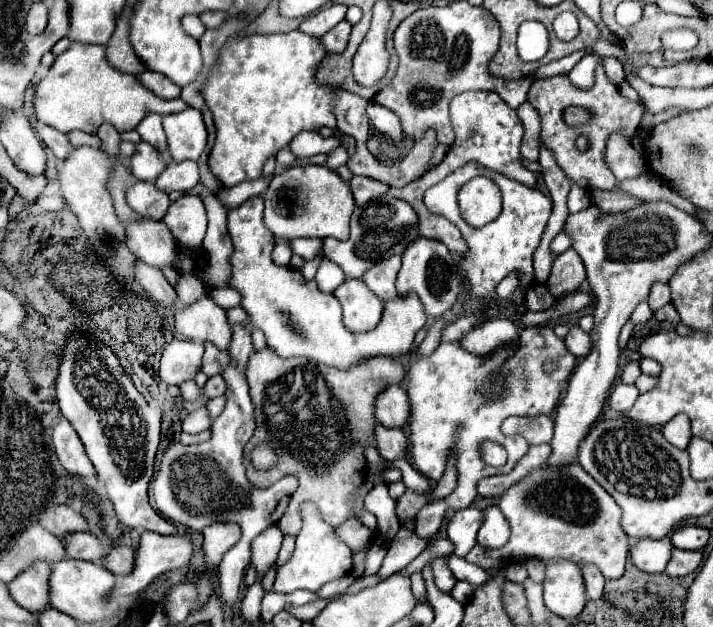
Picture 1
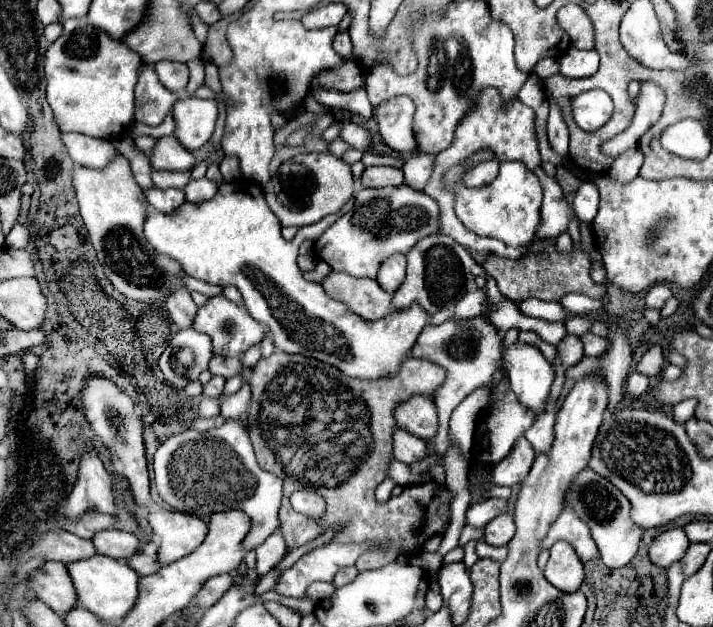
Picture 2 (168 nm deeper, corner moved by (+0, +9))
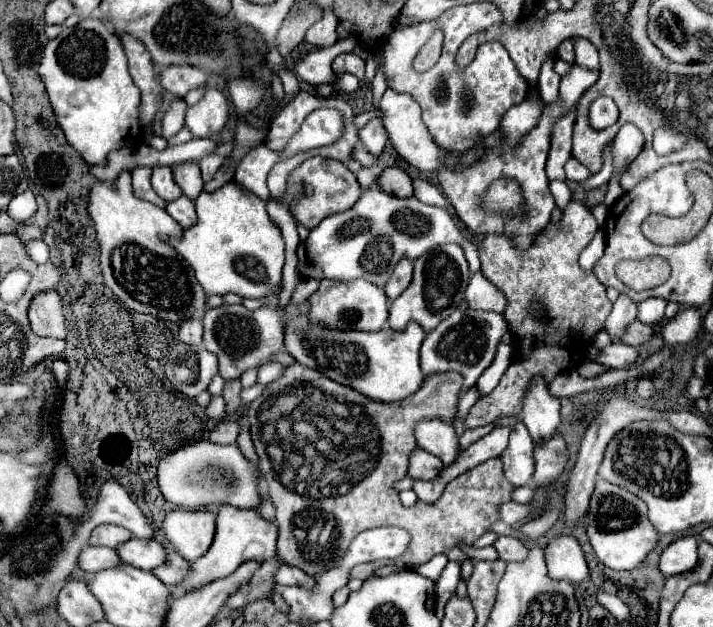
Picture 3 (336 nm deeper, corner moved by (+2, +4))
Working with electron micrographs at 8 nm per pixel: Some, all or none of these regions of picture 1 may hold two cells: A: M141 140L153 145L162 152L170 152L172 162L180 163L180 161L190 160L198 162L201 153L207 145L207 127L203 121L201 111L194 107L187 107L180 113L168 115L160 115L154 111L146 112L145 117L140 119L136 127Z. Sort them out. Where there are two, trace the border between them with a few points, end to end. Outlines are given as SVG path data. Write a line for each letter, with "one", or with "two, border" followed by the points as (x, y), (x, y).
A: two, border (164, 116), (161, 124), (166, 137), (167, 150)

